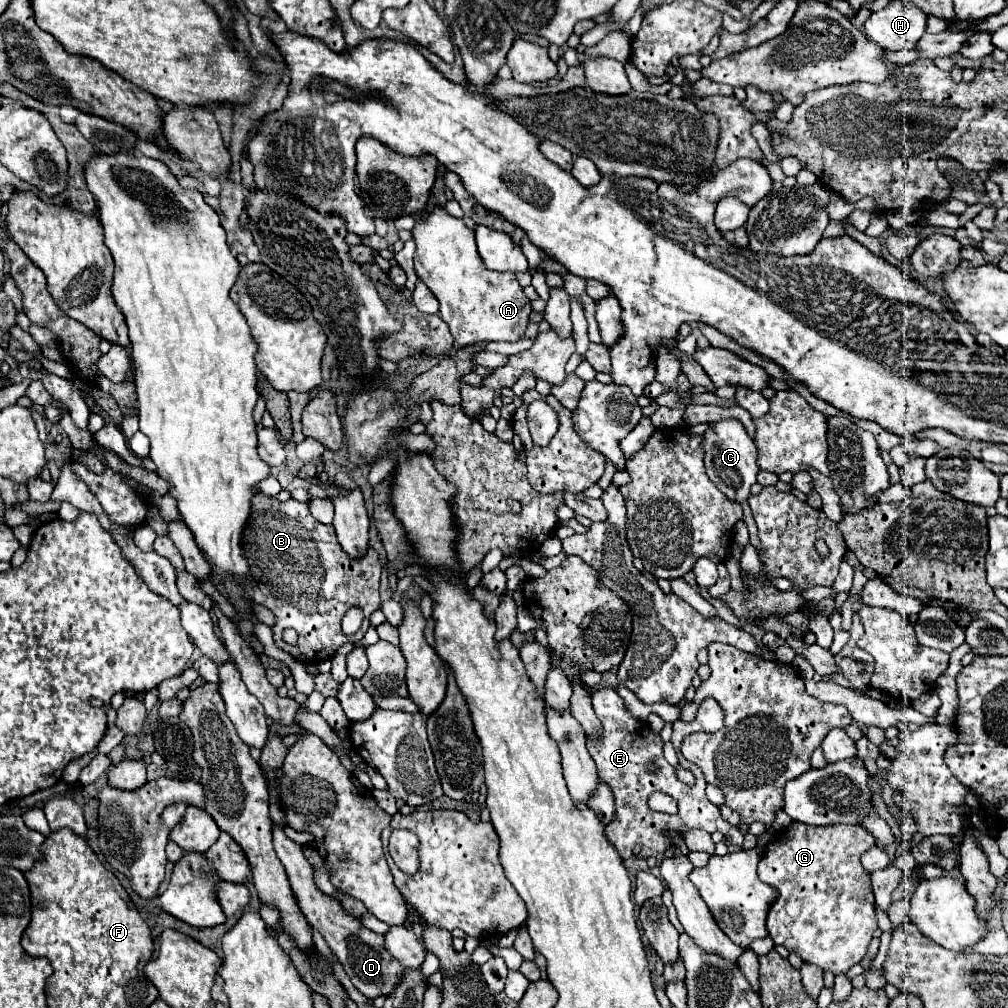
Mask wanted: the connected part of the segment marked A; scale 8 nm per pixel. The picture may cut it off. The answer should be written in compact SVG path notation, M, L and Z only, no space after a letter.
M434 208L428 218L414 218L414 268L418 278L426 282L438 298L440 318L450 326L456 346L464 348L490 340L518 342L526 334L532 306L516 276L512 272L494 272L484 268L476 250L474 230L466 228L460 218L450 216L444 208Z

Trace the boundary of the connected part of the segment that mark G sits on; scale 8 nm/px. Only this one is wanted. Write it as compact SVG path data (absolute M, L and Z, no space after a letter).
M792 822L786 832L782 836L778 836L776 840L772 840L766 850L764 850L764 856L758 864L758 878L766 884L770 884L778 896L774 900L774 904L768 908L768 934L772 936L774 944L776 946L784 946L786 950L790 952L796 952L804 962L810 962L810 964L816 964L818 968L822 968L824 972L832 972L834 976L838 974L846 974L854 964L858 964L866 952L868 952L868 946L870 946L870 940L872 940L872 934L876 932L878 924L876 924L876 902L874 902L874 890L872 890L872 884L870 884L870 874L866 872L866 868L862 868L862 862L860 862L860 856L862 852L870 850L872 846L876 844L874 836L862 828L862 826L848 826L848 824L834 824L834 826L808 826L808 824L802 824L802 822Z

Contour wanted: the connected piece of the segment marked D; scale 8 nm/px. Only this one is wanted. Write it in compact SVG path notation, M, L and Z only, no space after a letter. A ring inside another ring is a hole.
M274 828L274 850L280 858L280 862L286 868L290 886L296 894L298 906L304 912L306 920L314 926L314 930L318 930L324 940L328 942L328 946L332 948L332 952L338 956L338 960L342 962L348 978L352 980L352 984L370 998L376 998L380 994L390 994L398 982L398 978L402 976L404 968L398 960L394 960L386 950L384 950L384 936L364 928L360 924L358 918L350 916L342 904L338 904L338 900L334 900L332 896L324 894L316 882L314 882L314 868L310 866L310 862L306 860L302 846L292 842L280 828Z

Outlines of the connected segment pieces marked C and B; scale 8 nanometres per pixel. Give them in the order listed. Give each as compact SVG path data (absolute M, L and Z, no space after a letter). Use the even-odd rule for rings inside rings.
M724 418L720 422L708 422L708 430L702 434L702 450L706 474L710 480L734 502L746 502L750 498L750 486L756 484L756 446L748 436L744 424L736 418Z
M256 494L252 502L252 514L244 530L244 554L252 566L250 574L254 574L260 584L258 588L250 588L248 596L274 612L276 624L272 632L276 646L306 664L318 664L332 658L334 652L348 642L340 622L350 606L364 610L362 628L354 634L354 642L362 640L370 626L370 614L380 608L378 590L382 562L378 552L370 546L366 556L358 560L346 556L338 544L334 526L314 520L304 502L280 502L266 494ZM284 628L294 628L298 632L296 646L282 640Z

